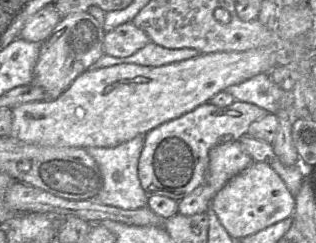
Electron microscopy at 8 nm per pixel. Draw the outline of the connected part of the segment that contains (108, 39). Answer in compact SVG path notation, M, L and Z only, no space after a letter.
M126 22L105 32L103 51L113 57L128 57L150 41L147 34L133 22Z

